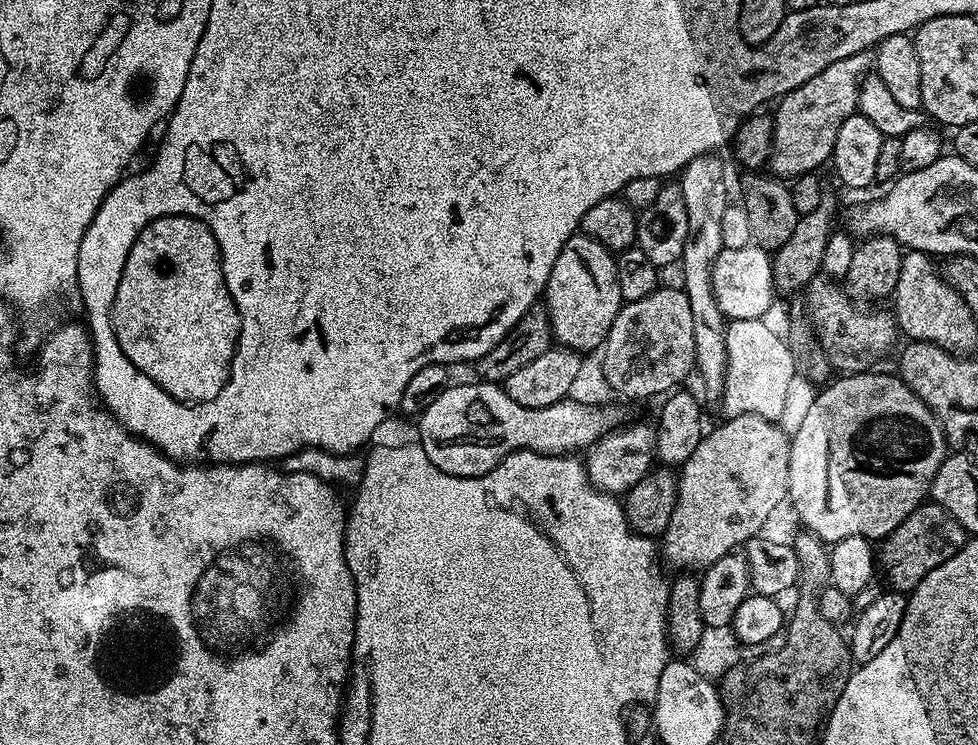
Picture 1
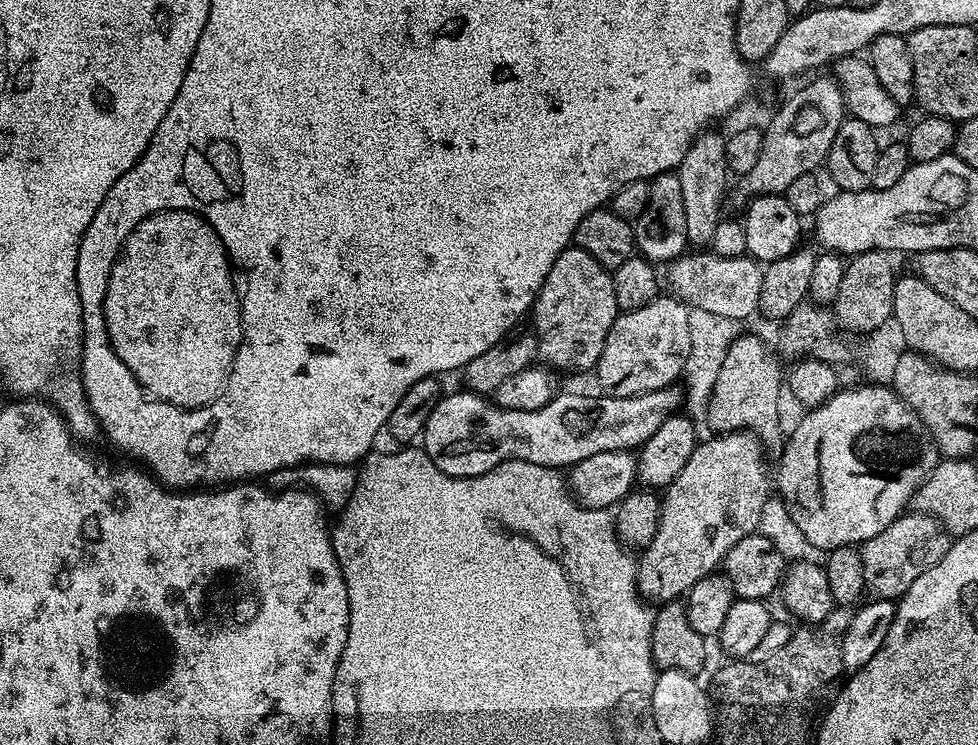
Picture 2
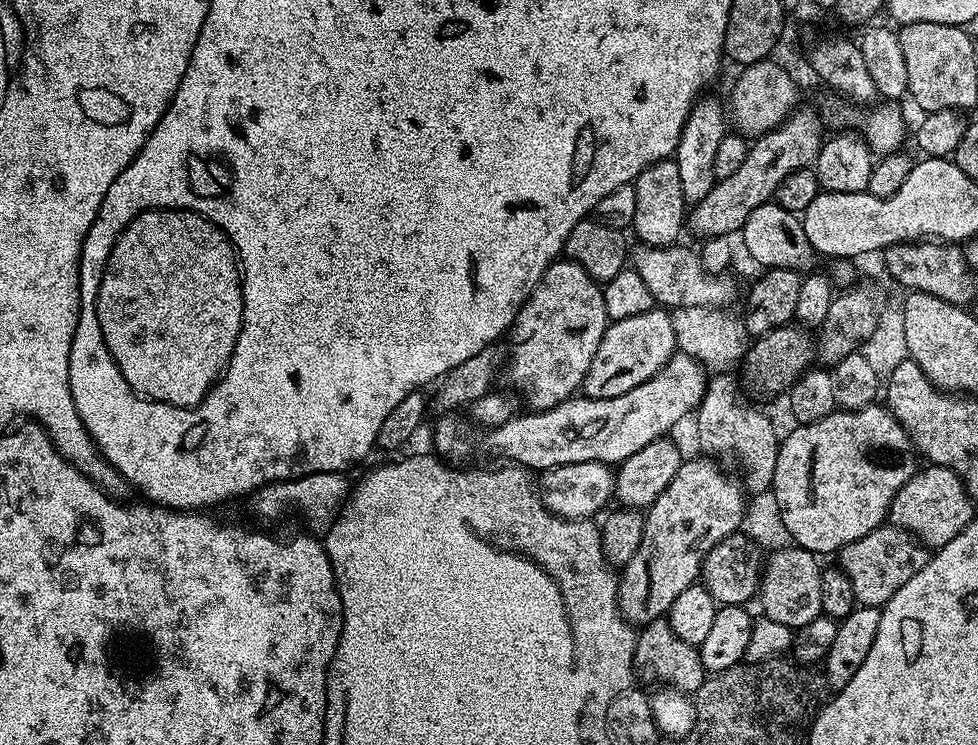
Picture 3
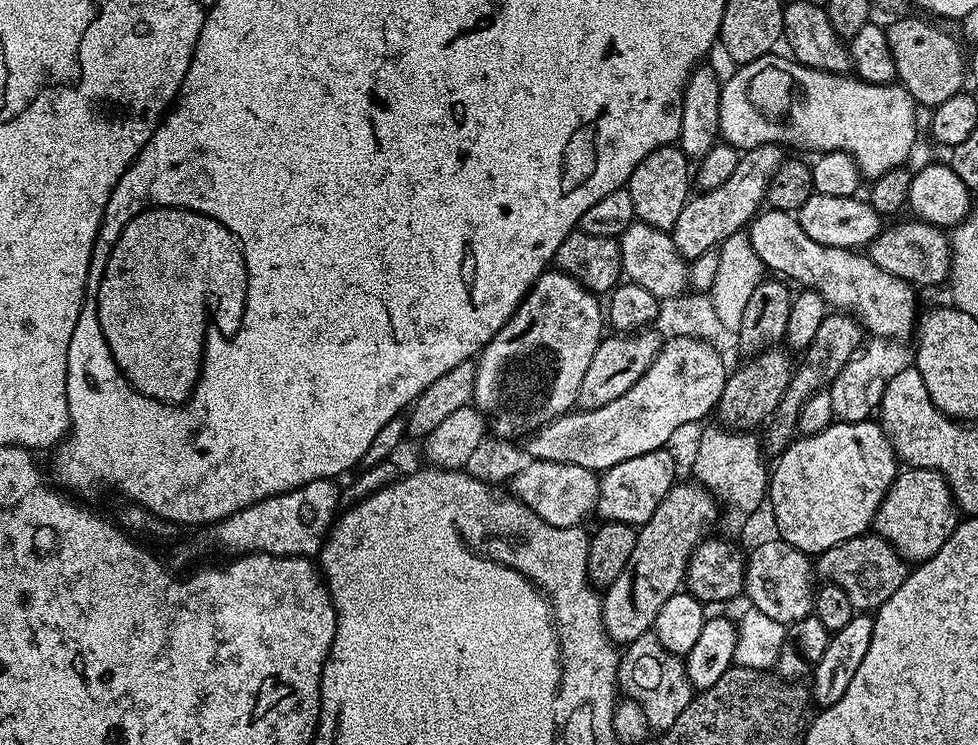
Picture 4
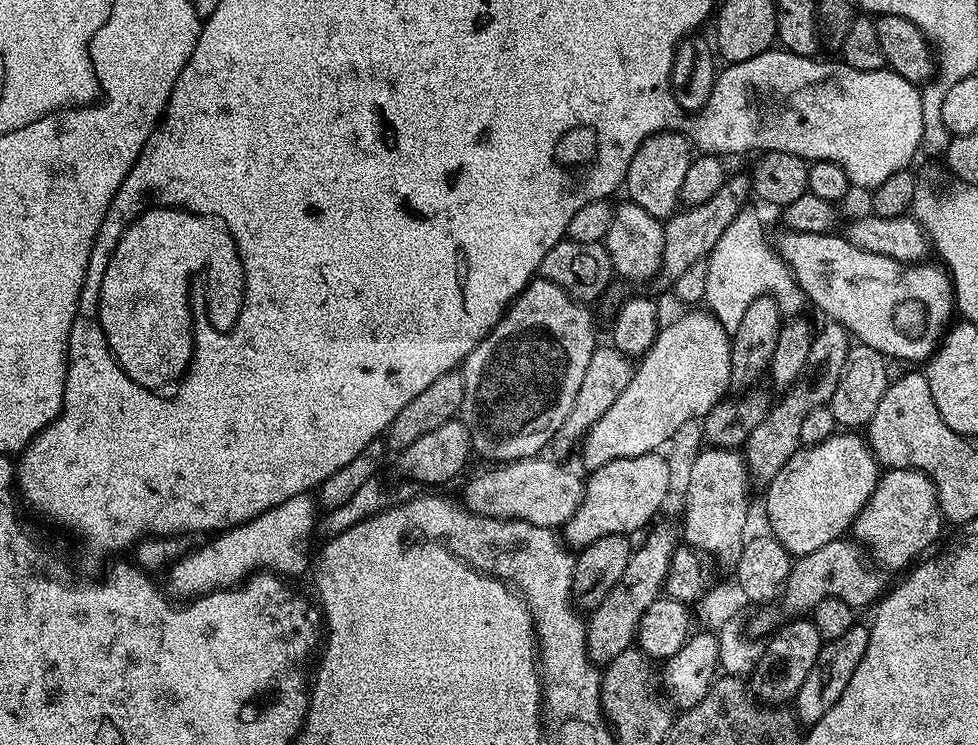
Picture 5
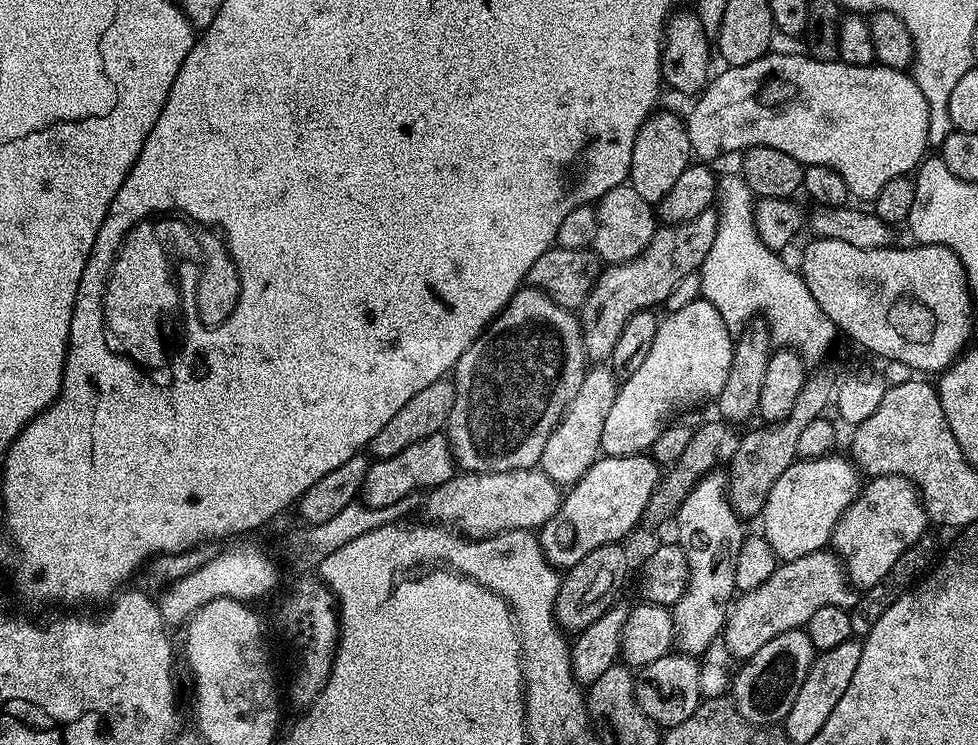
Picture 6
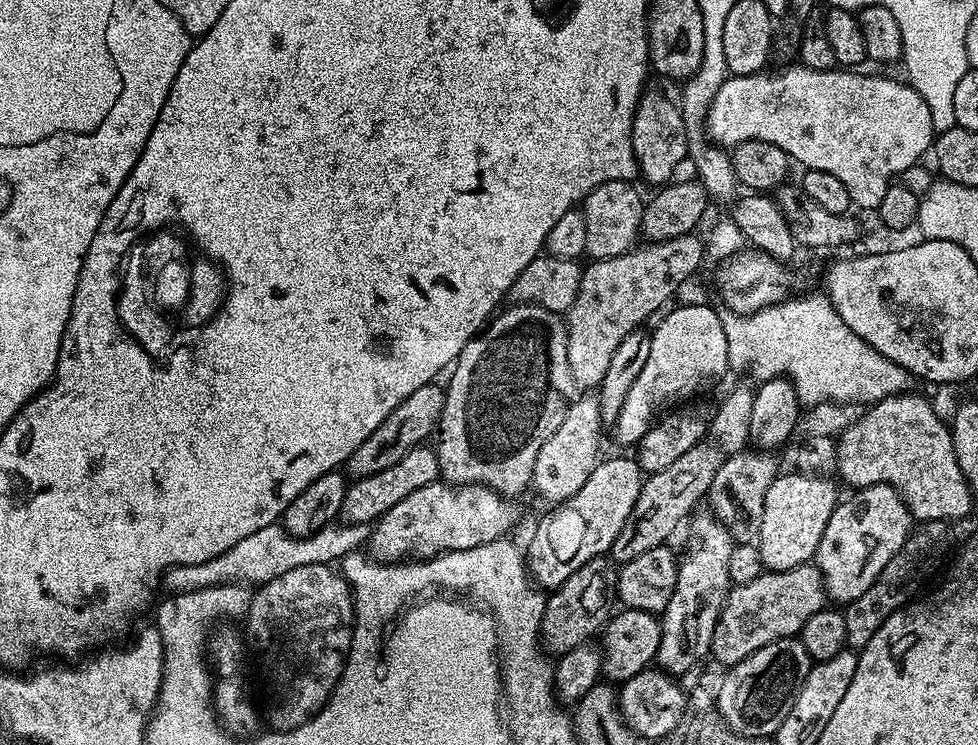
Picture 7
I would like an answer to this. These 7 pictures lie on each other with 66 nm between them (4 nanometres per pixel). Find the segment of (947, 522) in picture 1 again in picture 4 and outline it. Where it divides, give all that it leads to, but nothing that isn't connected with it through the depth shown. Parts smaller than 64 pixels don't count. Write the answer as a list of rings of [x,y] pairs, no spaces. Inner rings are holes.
[[[875,534],[855,536],[846,542],[838,542],[838,546],[830,546],[830,550],[819,553],[814,560],[815,575],[821,581],[846,590],[846,598],[850,598],[853,609],[860,614],[868,614],[882,607],[890,594],[894,594],[894,590],[906,582],[909,571],[909,561],[903,560],[888,540]]]

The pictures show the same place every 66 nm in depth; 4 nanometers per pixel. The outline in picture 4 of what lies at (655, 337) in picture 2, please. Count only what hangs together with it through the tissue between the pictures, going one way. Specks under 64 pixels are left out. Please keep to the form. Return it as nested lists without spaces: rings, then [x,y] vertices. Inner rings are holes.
[[[639,330],[627,334],[608,334],[603,337],[594,350],[594,358],[590,358],[590,366],[582,377],[582,386],[578,386],[577,405],[581,409],[601,408],[606,402],[614,402],[614,398],[622,398],[642,374],[654,362],[660,352],[662,337],[655,330]],[[649,331],[649,332],[648,332]]]

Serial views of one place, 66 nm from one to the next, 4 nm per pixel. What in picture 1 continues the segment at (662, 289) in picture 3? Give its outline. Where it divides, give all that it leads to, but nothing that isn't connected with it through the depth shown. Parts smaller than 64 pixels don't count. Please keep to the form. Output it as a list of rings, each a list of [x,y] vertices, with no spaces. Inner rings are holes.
[[[755,242],[738,249],[723,248],[718,258],[714,258],[712,289],[718,310],[722,310],[728,320],[758,320],[767,317],[767,312],[772,308],[772,299],[778,296],[769,249],[761,248]]]

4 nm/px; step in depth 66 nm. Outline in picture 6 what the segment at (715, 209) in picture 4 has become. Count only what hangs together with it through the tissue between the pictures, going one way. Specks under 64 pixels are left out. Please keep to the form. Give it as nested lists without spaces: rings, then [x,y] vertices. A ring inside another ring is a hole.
[[[712,210],[698,214],[698,218],[685,224],[657,227],[656,237],[645,252],[638,254],[638,258],[621,264],[609,264],[601,271],[586,302],[578,309],[584,351],[589,361],[607,361],[623,327],[634,314],[659,309],[682,278],[699,273],[706,254],[710,254],[717,230],[718,218]]]

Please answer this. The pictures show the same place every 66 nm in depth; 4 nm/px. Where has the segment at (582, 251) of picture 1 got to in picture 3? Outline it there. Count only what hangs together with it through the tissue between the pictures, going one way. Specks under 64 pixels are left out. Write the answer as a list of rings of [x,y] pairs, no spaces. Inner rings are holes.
[[[557,258],[555,262],[552,263],[552,265],[549,266],[549,268],[546,270],[546,274],[544,275],[544,279],[540,281],[540,284],[536,289],[532,291],[531,296],[529,296],[528,300],[523,304],[520,308],[520,313],[516,316],[516,322],[512,325],[510,329],[510,337],[512,336],[512,352],[510,348],[510,355],[507,357],[506,360],[506,372],[508,368],[508,376],[510,379],[513,380],[514,383],[517,384],[518,387],[524,388],[524,396],[526,399],[528,399],[527,407],[529,409],[535,410],[537,412],[545,412],[547,408],[553,408],[554,406],[558,406],[562,401],[564,400],[570,400],[573,399],[577,395],[578,389],[583,385],[584,379],[586,378],[586,374],[590,370],[590,362],[594,362],[594,354],[598,350],[598,342],[602,342],[602,334],[607,330],[609,326],[609,319],[606,312],[606,305],[604,303],[604,289],[601,287],[601,285],[596,281],[594,278],[590,278],[590,274],[586,274],[586,270],[582,270],[582,266],[578,266],[574,261],[569,260],[567,258]]]

